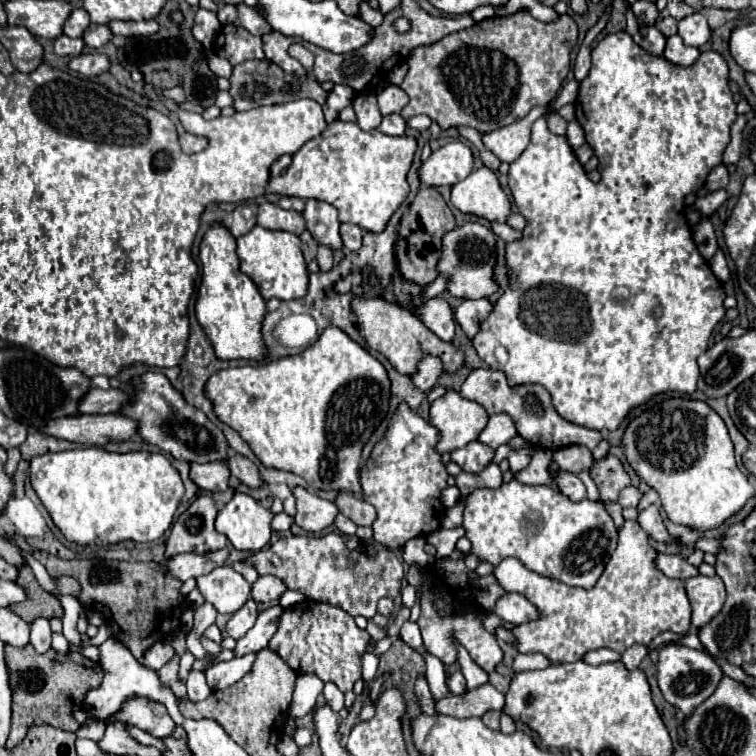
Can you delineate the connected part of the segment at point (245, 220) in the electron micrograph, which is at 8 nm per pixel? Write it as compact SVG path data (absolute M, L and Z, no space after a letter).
M254 202L238 204L232 212L232 224L228 228L230 234L234 238L240 238L240 236L248 234L256 226L256 212L258 212L258 206Z

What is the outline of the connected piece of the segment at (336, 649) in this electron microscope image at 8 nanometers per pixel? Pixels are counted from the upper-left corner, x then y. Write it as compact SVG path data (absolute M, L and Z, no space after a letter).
M304 600L282 612L278 630L272 636L268 650L276 652L298 676L316 674L322 682L334 682L342 692L348 692L360 678L362 656L370 646L370 634L360 630L354 618L342 608L332 606L330 602Z

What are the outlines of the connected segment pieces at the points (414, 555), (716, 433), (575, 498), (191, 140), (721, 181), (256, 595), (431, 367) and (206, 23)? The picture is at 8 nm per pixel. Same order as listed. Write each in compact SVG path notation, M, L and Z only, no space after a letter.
M412 538L410 542L406 542L406 546L402 548L402 558L408 564L416 564L420 568L430 568L434 564L434 556L428 556L424 552L426 546L426 538Z
M668 398L660 404L650 406L644 414L640 414L628 424L622 446L628 464L640 476L640 480L644 480L658 492L660 504L674 524L684 524L700 532L720 528L728 518L738 514L744 504L754 496L754 486L746 480L734 460L734 446L730 442L726 424L710 406L706 406L706 402Z
M562 472L558 478L556 478L558 486L560 486L560 492L564 496L568 496L572 502L580 502L586 498L586 486L582 484L582 480L576 476L576 474L570 474L570 472Z
M182 134L180 136L180 146L186 154L194 154L194 152L200 152L206 148L206 138L200 138L200 136L194 136L194 134Z
M720 164L720 166L716 166L716 168L708 174L704 186L706 186L708 192L716 192L716 190L720 190L720 188L726 188L726 184L728 184L728 170L726 170L724 164Z
M258 576L258 580L252 584L252 600L256 602L276 602L280 594L286 590L282 582L274 576Z
M426 356L426 358L422 358L422 362L418 362L418 372L412 376L412 382L418 390L430 392L436 386L440 374L442 374L440 360Z
M200 8L196 12L192 34L194 34L194 38L202 44L205 50L212 50L214 48L215 38L221 29L222 26L218 21L216 12L210 12L210 10L204 10L204 8Z

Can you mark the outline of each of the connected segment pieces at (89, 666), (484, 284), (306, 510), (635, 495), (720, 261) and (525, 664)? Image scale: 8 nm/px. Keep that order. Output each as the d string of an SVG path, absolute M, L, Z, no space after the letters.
M30 644L22 650L14 646L6 646L6 664L10 670L10 686L12 686L12 732L6 742L6 748L16 748L28 728L38 724L48 724L52 728L76 732L80 724L74 720L76 710L86 710L84 696L88 690L98 688L102 684L102 668L98 664L90 662L78 652L58 654L56 650L50 650L46 654L38 654Z
M468 222L460 228L444 234L444 254L438 262L438 272L450 276L448 292L454 298L484 298L500 290L494 282L494 264L496 264L496 236L478 222Z
M296 486L292 490L294 498L296 498L296 524L308 532L320 532L324 528L328 528L336 514L338 514L338 508L334 502L330 500L324 500L316 494L310 494L308 490Z
M628 486L626 490L622 490L622 494L620 494L620 498L618 498L618 504L620 504L622 508L628 508L628 506L636 508L638 502L640 502L640 498L642 498L640 490L638 490L636 486Z
M719 249L712 260L710 260L709 265L722 284L725 285L730 280L727 257L721 249Z
M518 654L514 660L514 670L536 670L536 668L548 668L552 666L552 660L548 660L544 654Z

